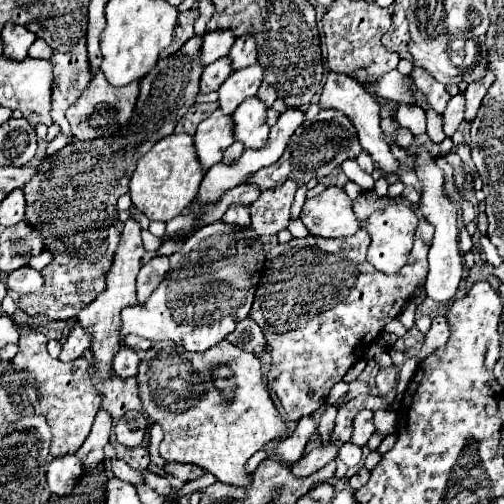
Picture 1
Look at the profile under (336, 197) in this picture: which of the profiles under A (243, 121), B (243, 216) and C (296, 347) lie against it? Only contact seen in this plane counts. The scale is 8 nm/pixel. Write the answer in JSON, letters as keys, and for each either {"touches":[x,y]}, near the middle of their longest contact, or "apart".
{"A":"apart","B":"apart","C":{"touches":[335,237]}}

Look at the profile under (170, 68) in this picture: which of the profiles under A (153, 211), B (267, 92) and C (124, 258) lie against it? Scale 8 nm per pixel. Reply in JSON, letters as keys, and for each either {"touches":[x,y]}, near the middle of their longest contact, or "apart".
{"A":{"touches":[141,156]},"B":"apart","C":{"touches":[105,274]}}

